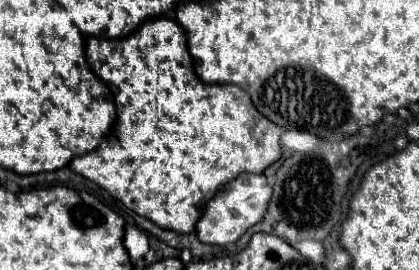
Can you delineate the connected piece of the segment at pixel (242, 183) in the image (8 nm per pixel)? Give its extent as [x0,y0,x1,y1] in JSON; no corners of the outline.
[195,172,271,246]

